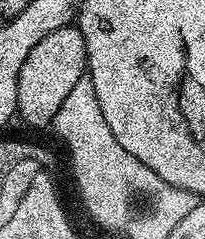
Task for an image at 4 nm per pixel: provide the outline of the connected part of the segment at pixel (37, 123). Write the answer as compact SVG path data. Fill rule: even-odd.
M74 24L67 25L61 31L53 31L53 35L45 35L33 51L29 51L29 56L25 58L25 63L21 63L21 75L17 75L17 117L25 124L32 125L35 129L43 129L52 124L61 108L61 103L65 103L69 91L73 91L73 86L79 82L88 72L87 52L85 51L85 39L81 31Z

